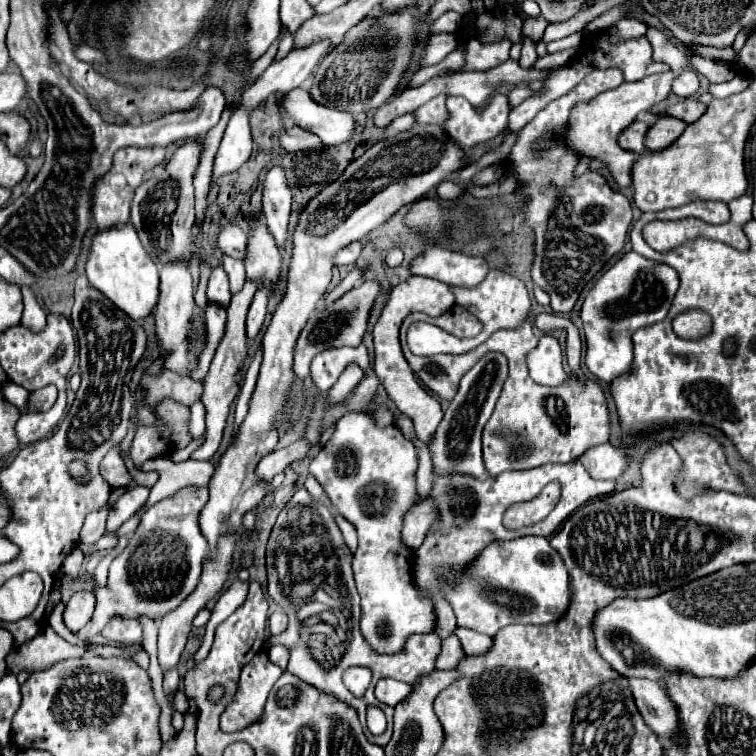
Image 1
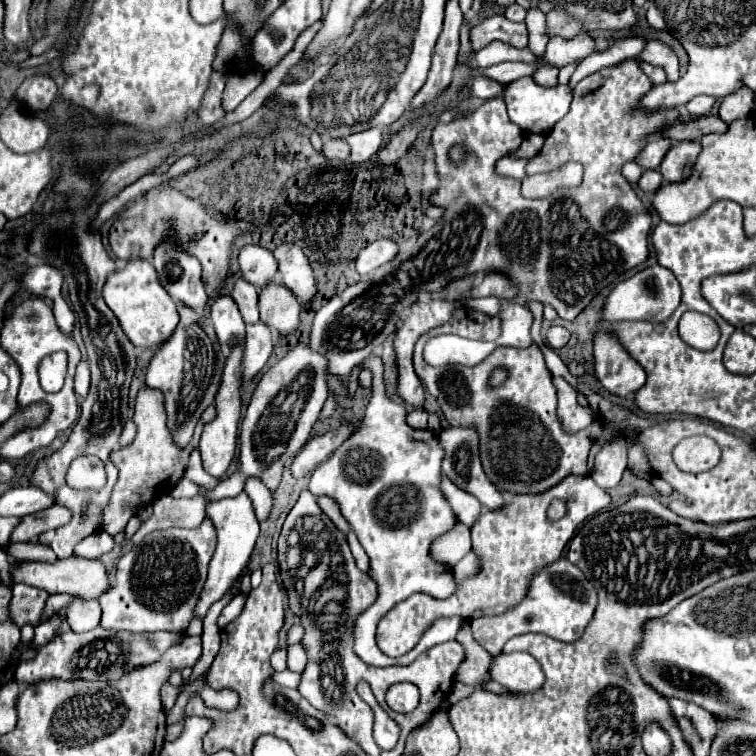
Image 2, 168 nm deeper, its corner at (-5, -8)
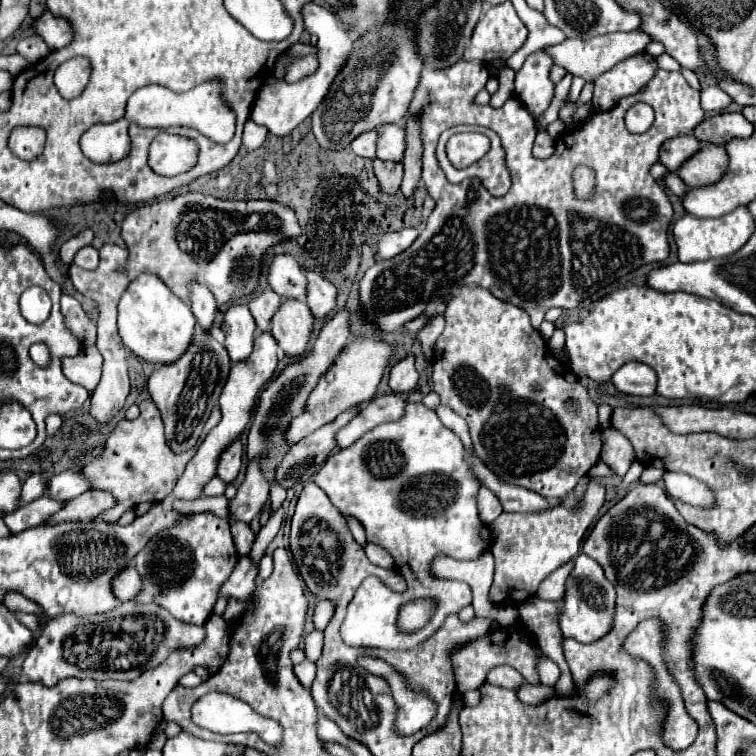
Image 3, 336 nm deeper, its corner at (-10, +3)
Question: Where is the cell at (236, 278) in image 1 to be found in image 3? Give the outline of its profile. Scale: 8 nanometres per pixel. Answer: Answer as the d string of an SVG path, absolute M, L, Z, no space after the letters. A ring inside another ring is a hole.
M265 290L263 294L253 296L249 300L249 310L261 332L271 330L271 318L279 310L279 306L281 306L281 296L277 296L273 290Z

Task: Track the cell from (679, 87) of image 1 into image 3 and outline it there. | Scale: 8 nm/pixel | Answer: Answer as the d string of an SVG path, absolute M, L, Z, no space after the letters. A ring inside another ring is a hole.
M709 86L701 90L701 104L703 104L703 110L709 114L723 112L731 102L733 102L731 96L723 92L719 86Z

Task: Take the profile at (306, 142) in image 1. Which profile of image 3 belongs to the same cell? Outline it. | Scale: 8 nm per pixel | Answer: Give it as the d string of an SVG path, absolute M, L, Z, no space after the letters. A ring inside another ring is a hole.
M371 130L371 132L365 132L363 136L357 136L351 144L351 150L357 154L357 156L365 156L365 158L375 158L375 148L377 148L377 138L379 138L379 132L377 130Z

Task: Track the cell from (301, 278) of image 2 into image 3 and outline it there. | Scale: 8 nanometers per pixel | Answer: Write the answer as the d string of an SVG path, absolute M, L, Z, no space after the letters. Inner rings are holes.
M305 272L307 280L309 280L309 288L307 288L307 306L313 312L315 318L325 320L329 316L329 312L335 308L335 300L337 300L337 290L333 284L329 284L327 280L323 280L321 276L315 276L313 272Z

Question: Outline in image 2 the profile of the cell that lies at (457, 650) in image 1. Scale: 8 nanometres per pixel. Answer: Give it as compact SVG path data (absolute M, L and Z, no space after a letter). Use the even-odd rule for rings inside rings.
M468 623L458 631L456 641L462 643L464 653L466 653L464 661L460 663L460 667L456 671L456 681L460 681L464 685L480 687L488 675L488 667L490 667L490 659L492 659L490 653L486 653L478 643L474 643Z

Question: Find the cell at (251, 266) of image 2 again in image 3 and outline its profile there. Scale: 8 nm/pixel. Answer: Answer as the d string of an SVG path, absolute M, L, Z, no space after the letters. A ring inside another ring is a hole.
M281 254L269 268L269 284L283 300L305 300L307 276L299 268L297 260Z

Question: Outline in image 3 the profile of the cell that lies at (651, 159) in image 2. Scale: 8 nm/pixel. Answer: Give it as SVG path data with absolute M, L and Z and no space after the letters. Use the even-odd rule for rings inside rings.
M677 136L677 138L671 138L661 148L661 162L671 172L677 172L701 148L703 148L703 144L695 136Z

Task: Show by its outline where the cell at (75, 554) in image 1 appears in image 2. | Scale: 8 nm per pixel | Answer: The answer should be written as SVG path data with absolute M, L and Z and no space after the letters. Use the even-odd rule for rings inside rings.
M98 531L86 539L82 539L82 543L78 543L74 547L74 555L76 557L84 557L84 559L100 559L104 553L114 549L114 539L106 533L106 531Z

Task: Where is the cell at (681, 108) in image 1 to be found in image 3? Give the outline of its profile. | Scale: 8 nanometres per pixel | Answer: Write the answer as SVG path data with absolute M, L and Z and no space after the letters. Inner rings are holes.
M739 112L715 114L695 130L695 138L703 144L725 146L733 138L749 138L753 134L753 124L745 120Z

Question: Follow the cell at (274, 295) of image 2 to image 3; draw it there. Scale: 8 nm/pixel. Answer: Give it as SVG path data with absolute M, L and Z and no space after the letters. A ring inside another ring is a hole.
M283 300L283 308L271 320L271 334L279 348L293 358L307 352L315 318L303 300Z

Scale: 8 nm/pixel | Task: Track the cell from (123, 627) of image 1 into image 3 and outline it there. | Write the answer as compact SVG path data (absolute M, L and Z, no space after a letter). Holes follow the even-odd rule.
M123 602L103 614L63 614L59 618L51 618L41 630L35 648L23 660L23 674L27 680L43 686L55 686L65 678L135 680L143 672L165 662L171 652L195 648L203 640L203 626L181 622L159 604Z

